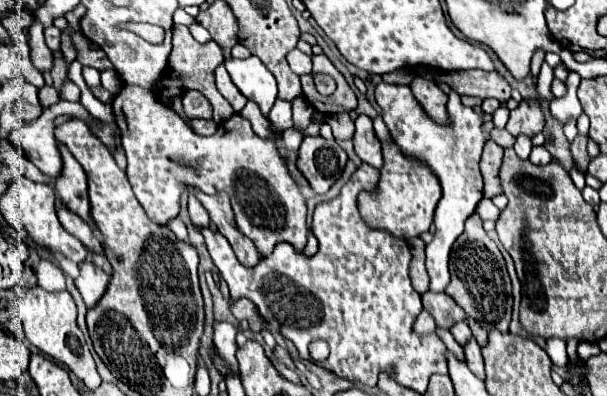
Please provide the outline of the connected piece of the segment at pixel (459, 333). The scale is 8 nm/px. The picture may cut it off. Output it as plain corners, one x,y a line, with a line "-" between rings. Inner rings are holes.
466,320
456,322
456,324
450,328
450,332
452,332
452,336
454,336
454,340
456,340
458,344
462,344
464,340
470,340
470,338
472,338
472,332
470,332

